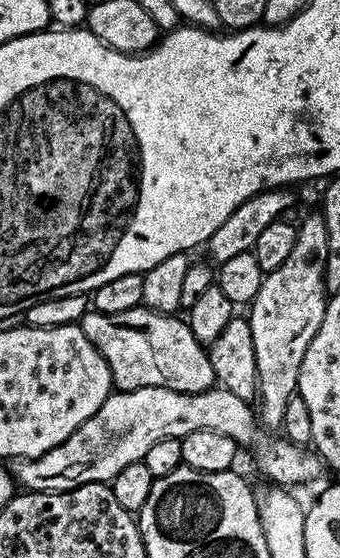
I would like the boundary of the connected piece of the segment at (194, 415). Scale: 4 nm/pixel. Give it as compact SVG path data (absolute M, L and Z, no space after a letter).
M215 386L203 392L177 392L171 388L141 388L131 392L111 391L104 406L100 406L100 410L96 410L96 414L92 414L92 418L81 424L69 438L60 442L60 446L48 450L35 460L22 460L18 472L16 471L16 480L23 489L31 492L67 492L81 484L109 482L116 474L120 474L120 470L124 470L124 466L132 466L132 462L137 460L145 461L148 450L152 450L156 442L177 440L196 430L216 430L216 434L228 434L228 438L232 438L243 449L251 448L254 451L254 460L263 474L278 486L306 484L324 472L324 461L317 452L307 450L303 445L294 444L291 440L285 438L277 440L274 437L277 435L267 434L260 427L255 409L247 400L236 398L232 390Z

